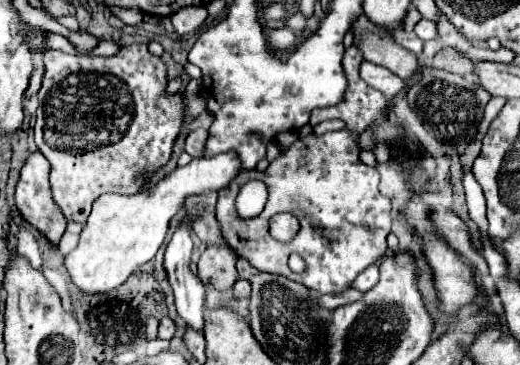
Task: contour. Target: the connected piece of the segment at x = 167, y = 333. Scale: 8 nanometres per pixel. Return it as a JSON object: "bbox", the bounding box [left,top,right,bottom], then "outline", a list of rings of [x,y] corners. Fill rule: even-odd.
{"bbox":[159,317,175,339],"outline":[[[163,317],[159,323],[159,339],[171,339],[175,335],[175,323],[171,317]]]}

